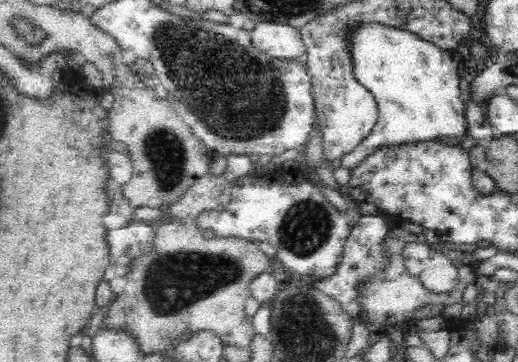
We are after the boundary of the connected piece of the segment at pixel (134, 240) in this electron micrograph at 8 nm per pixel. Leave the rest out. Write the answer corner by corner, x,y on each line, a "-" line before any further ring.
132,221
123,228
106,231
110,264
104,278
111,281
129,274
131,260
149,254
153,246
153,232
145,221

